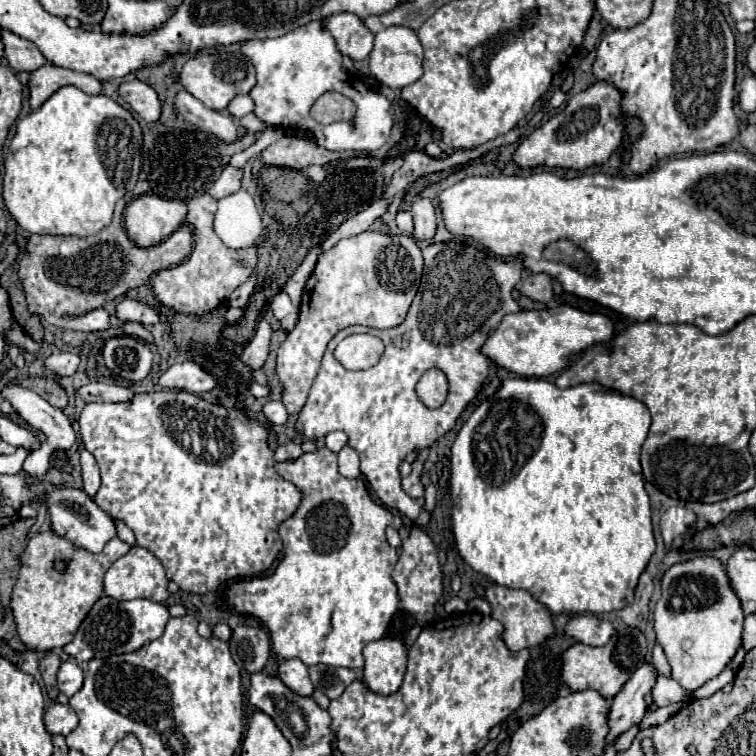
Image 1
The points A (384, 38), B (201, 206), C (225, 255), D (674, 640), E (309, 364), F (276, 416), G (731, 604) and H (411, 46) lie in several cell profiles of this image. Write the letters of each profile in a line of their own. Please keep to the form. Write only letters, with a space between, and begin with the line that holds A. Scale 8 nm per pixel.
A H
B C
D G
E
F

